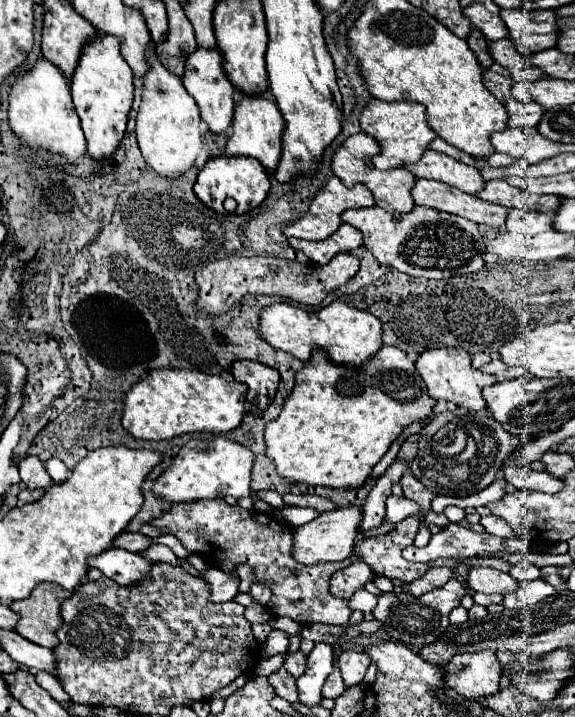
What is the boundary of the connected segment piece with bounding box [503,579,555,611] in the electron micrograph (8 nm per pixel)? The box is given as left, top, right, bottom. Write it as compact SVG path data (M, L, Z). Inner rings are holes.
M543 579L527 581L527 583L521 583L515 593L509 593L503 597L503 607L511 609L511 611L527 609L527 607L533 607L535 603L543 601L545 597L553 595L553 591L555 591L555 587L551 587Z

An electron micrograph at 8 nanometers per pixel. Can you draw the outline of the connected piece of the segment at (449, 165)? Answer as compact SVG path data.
M427 149L417 163L407 165L407 169L415 177L443 181L443 183L447 183L459 191L471 193L471 195L479 193L485 187L485 181L481 179L481 175L475 167L463 165L461 161L457 161L453 157L439 153L439 151L431 151L431 149Z

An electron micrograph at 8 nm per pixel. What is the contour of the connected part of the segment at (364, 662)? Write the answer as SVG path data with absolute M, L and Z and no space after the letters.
M349 649L349 651L343 651L339 655L337 663L339 663L339 671L343 675L345 685L353 687L353 685L359 685L363 681L363 675L365 675L371 661L363 651Z

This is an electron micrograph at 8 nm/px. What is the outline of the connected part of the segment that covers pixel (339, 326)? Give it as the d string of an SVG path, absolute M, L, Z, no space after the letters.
M333 301L319 311L305 311L291 303L273 303L261 311L259 335L275 349L287 351L301 361L307 361L319 347L341 365L361 365L381 349L381 321L361 309L349 307L343 301Z

